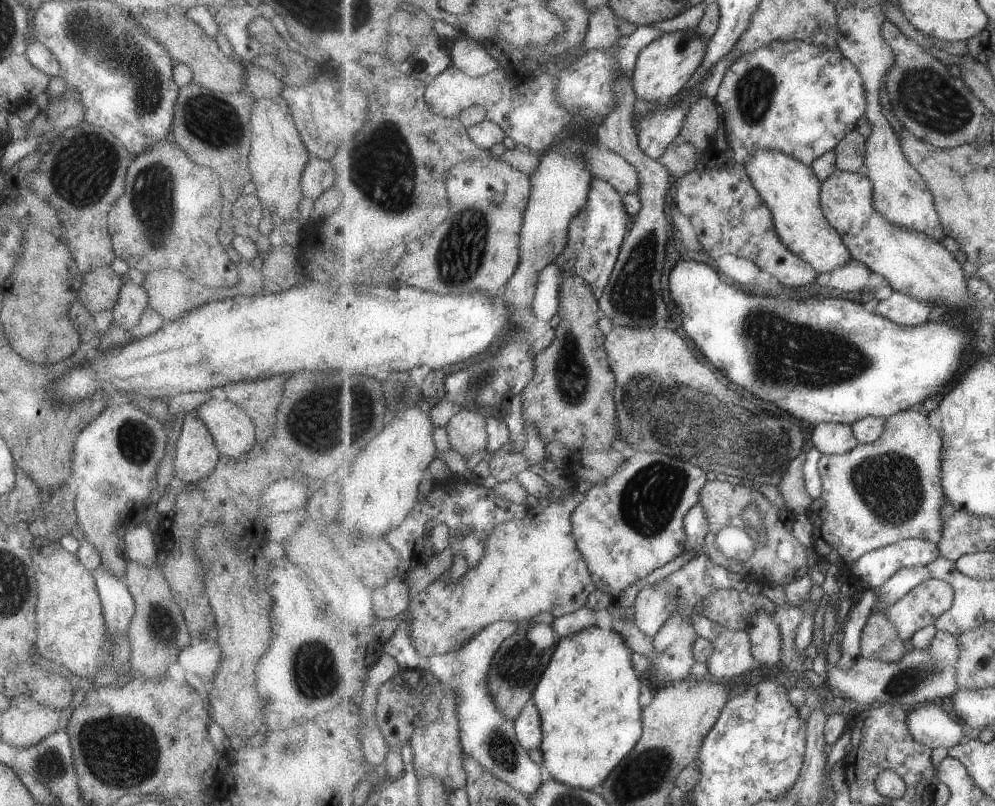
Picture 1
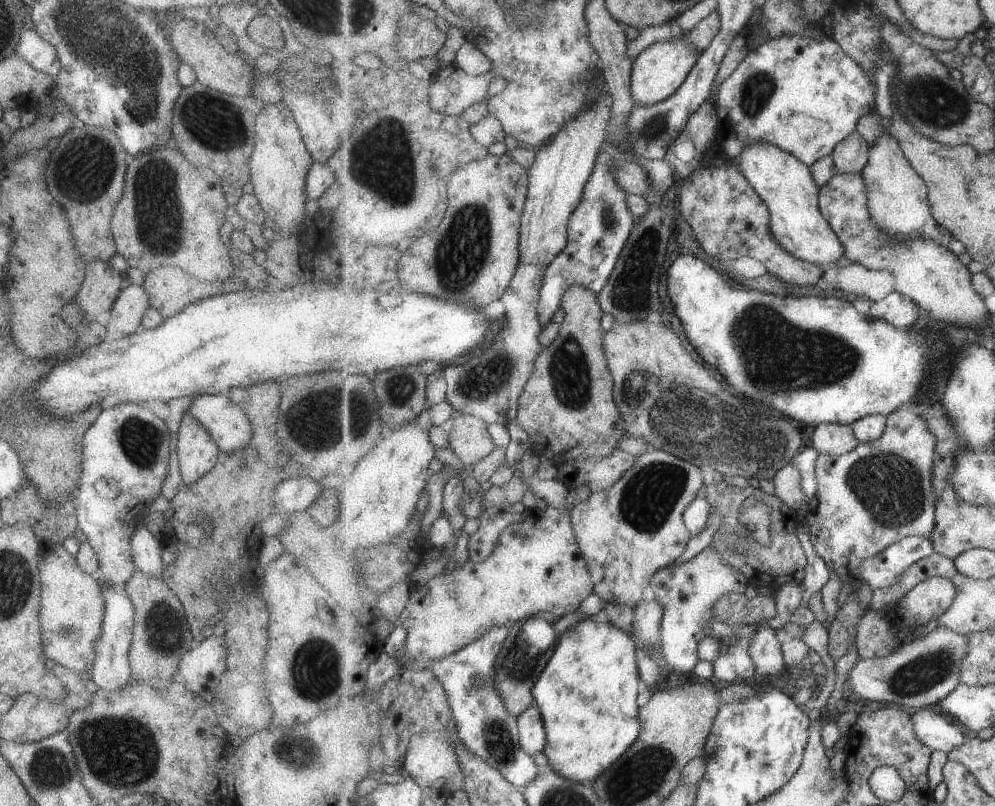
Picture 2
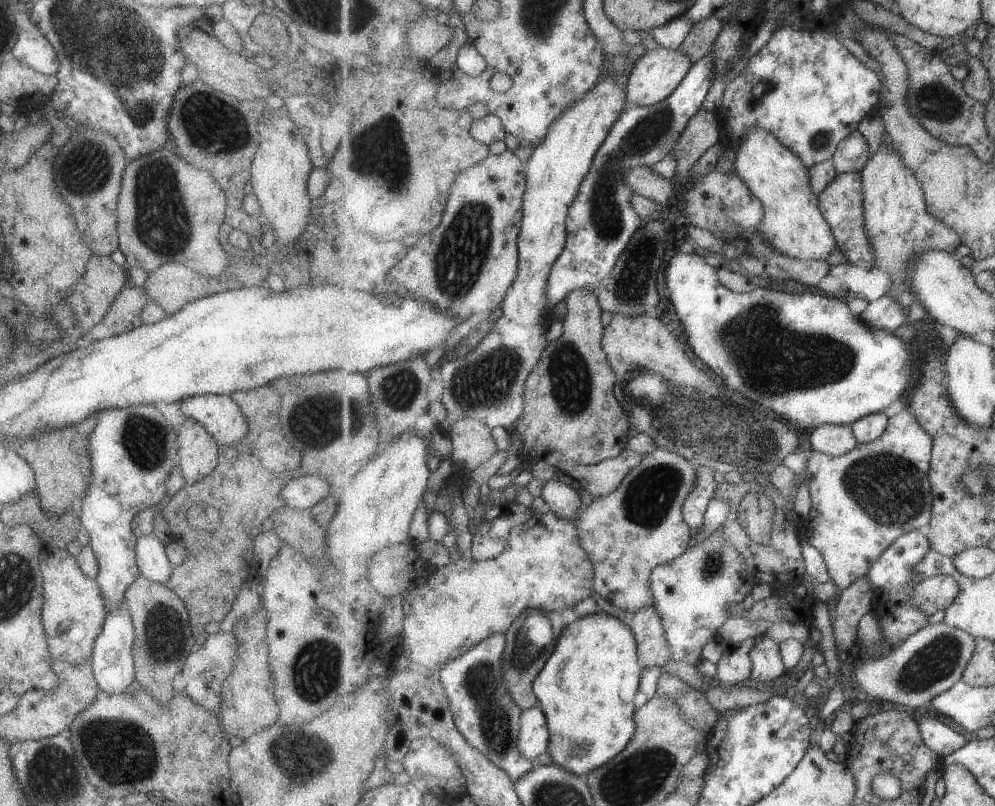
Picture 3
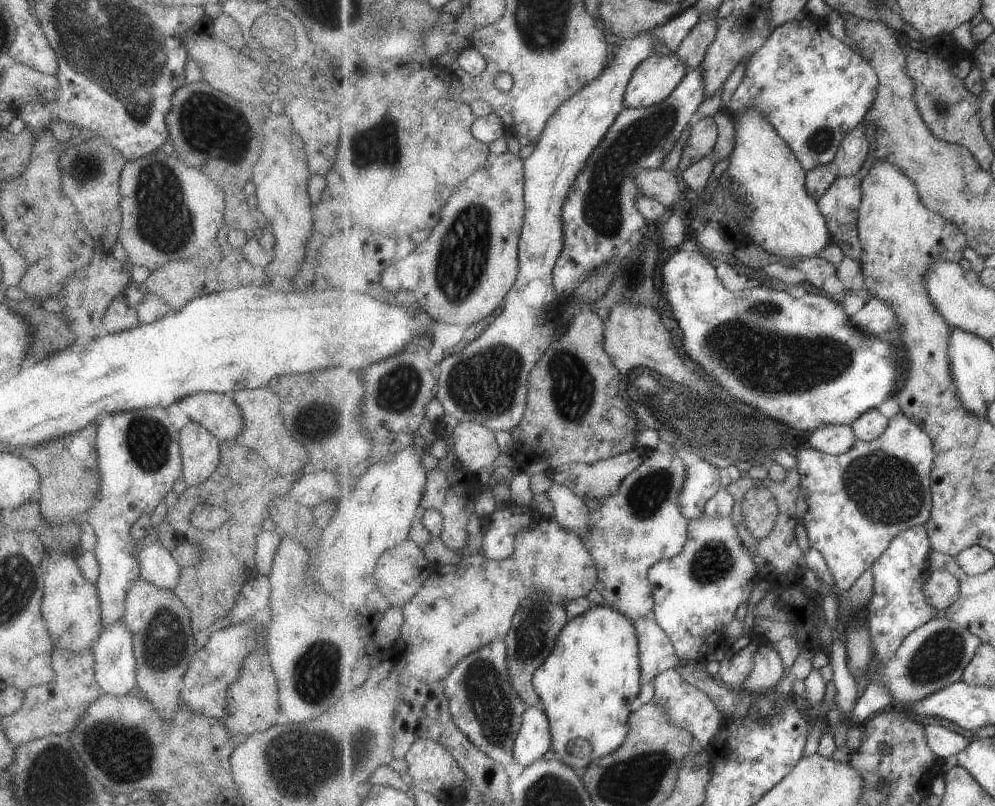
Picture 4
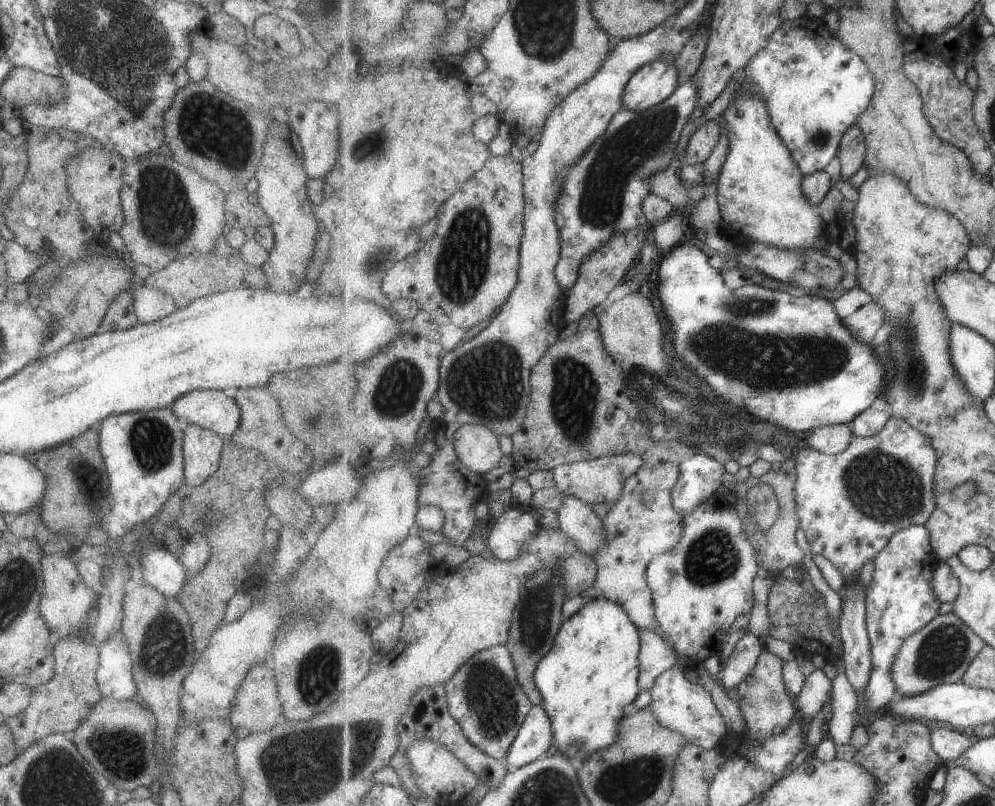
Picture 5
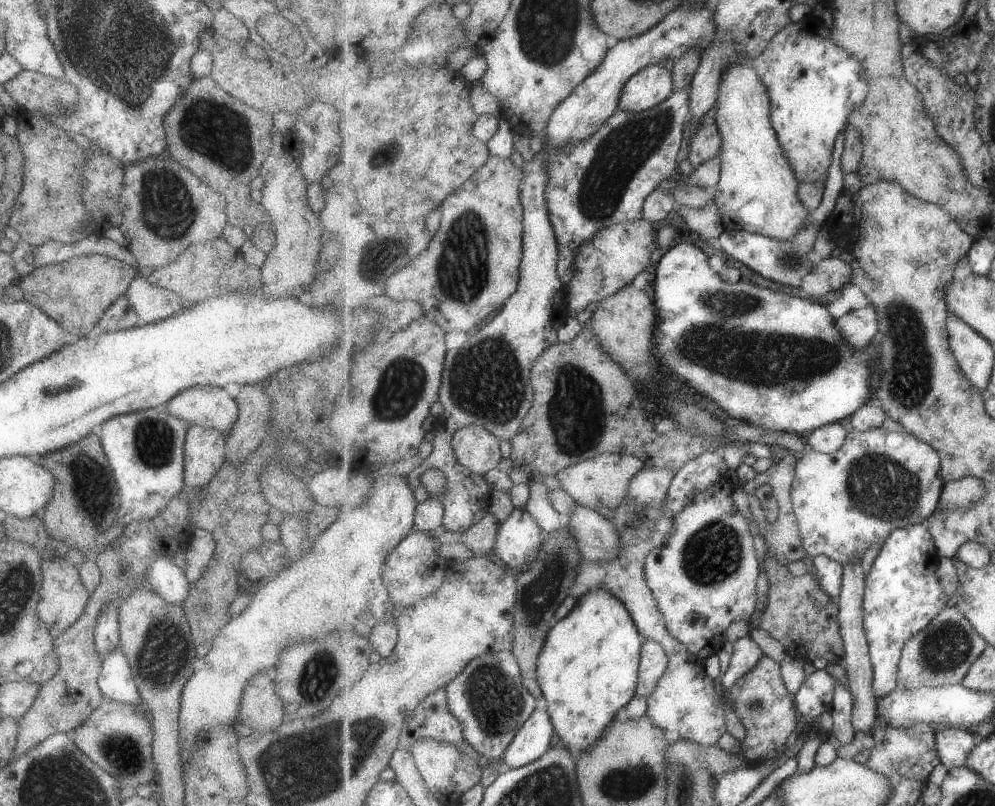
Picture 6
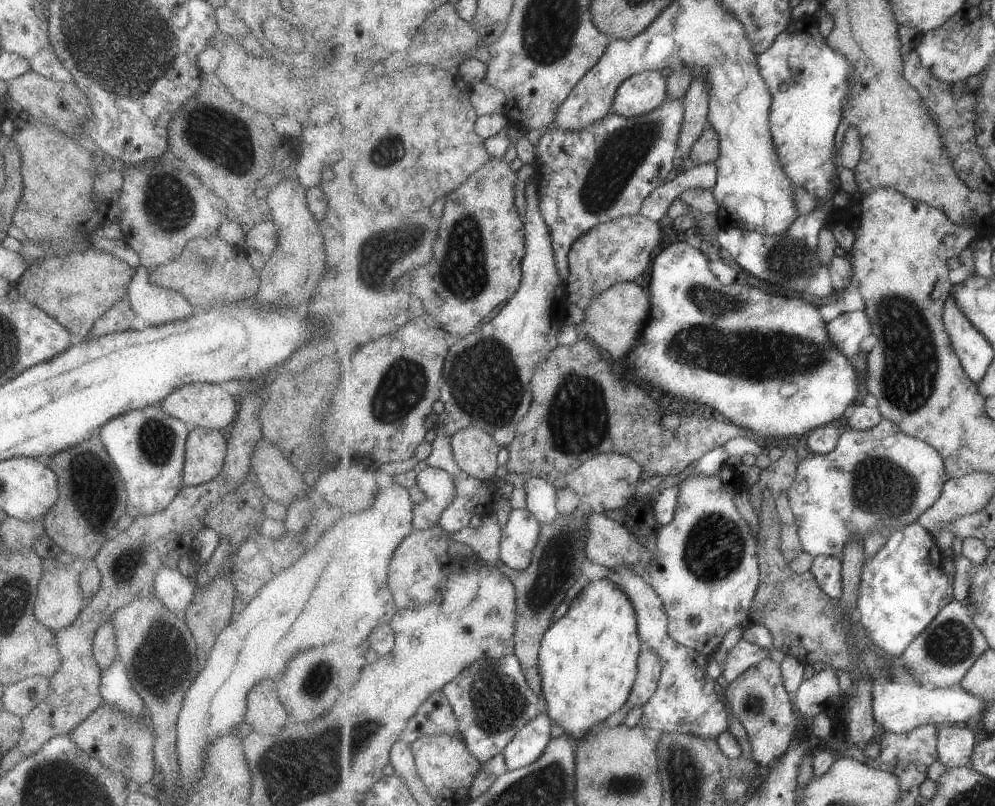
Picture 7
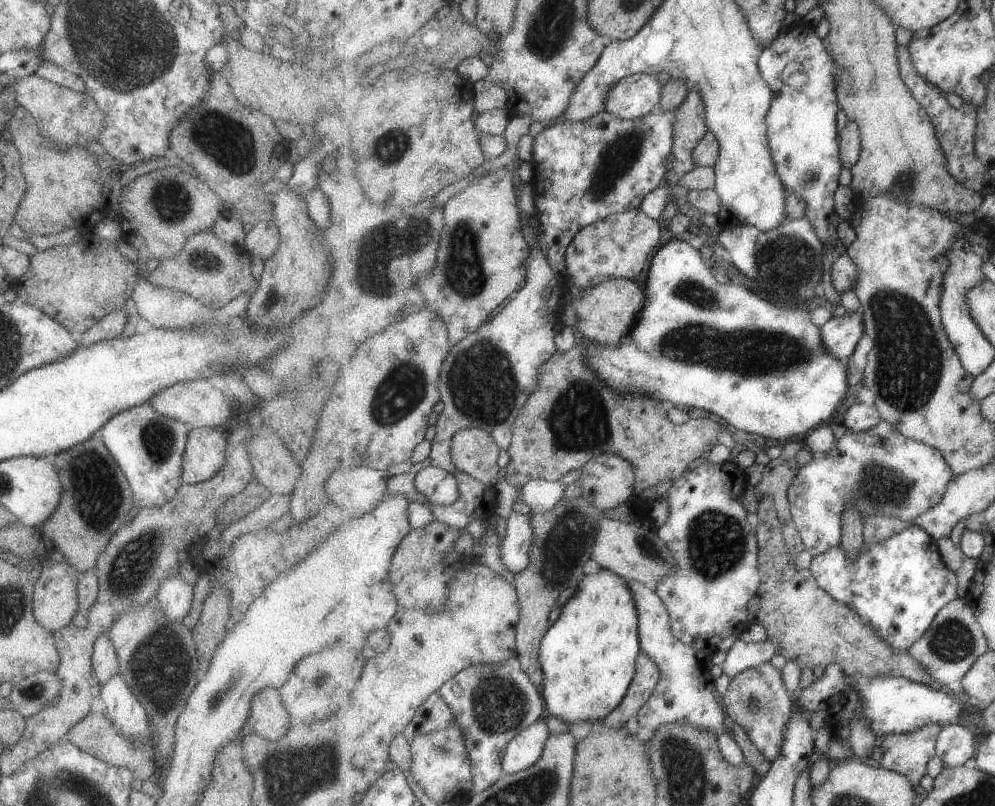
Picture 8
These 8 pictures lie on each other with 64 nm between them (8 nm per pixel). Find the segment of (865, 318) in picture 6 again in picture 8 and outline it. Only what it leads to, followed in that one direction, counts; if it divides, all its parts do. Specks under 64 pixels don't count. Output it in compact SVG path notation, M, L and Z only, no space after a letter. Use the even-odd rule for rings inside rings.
M845 312L844 315L831 318L821 326L823 344L827 346L827 352L831 352L839 360L849 360L859 340L866 333L865 326L861 312Z

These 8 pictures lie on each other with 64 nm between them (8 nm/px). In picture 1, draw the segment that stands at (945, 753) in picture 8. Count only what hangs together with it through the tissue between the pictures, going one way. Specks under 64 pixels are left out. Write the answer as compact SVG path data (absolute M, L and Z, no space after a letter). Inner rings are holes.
M925 703L915 710L909 709L907 723L917 742L931 749L946 747L951 750L962 743L963 734L969 732L939 704Z

